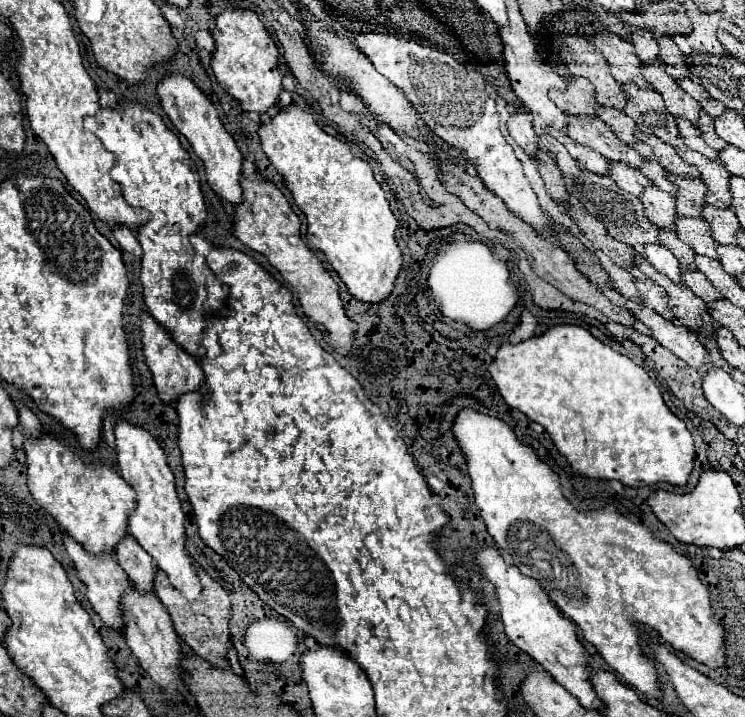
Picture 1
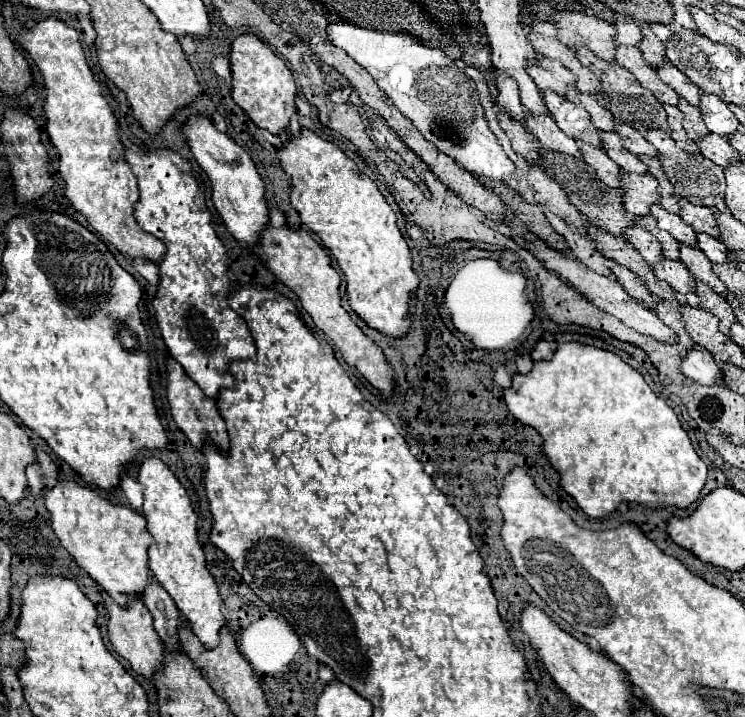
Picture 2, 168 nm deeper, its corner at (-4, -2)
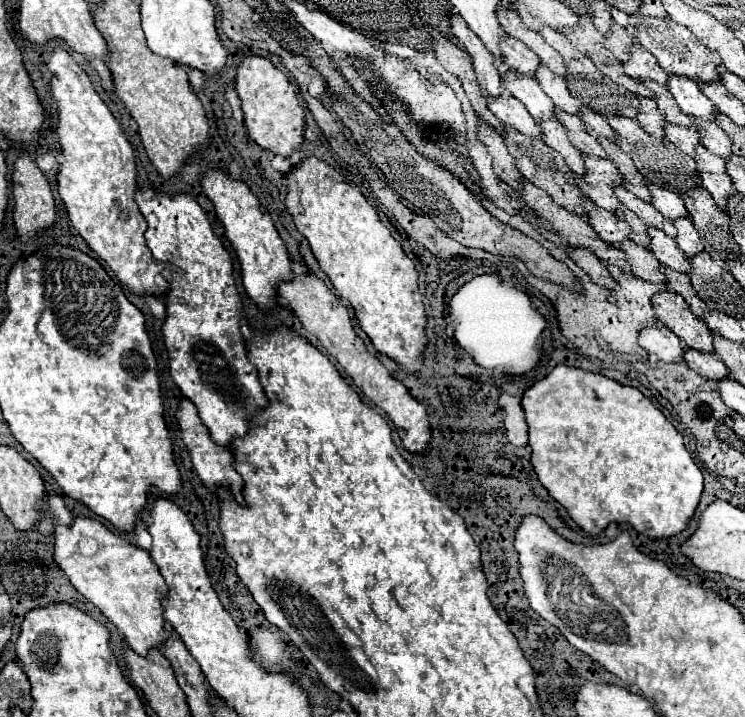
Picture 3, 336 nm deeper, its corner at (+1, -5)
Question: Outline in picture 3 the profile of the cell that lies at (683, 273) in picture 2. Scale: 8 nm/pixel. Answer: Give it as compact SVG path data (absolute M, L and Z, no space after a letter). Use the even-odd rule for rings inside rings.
M624 241L618 247L624 249L626 259L632 265L634 275L638 275L638 277L642 277L644 281L650 281L650 283L666 283L666 277L664 277L664 273L660 269L662 263L654 257L652 251L636 245L634 241Z

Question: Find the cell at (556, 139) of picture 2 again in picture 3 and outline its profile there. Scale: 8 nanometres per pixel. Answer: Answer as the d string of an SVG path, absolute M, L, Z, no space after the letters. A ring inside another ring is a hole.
M488 97L488 107L504 125L514 127L516 131L528 137L542 139L540 123L528 113L528 109L524 109L524 105L516 97L498 97L498 99Z

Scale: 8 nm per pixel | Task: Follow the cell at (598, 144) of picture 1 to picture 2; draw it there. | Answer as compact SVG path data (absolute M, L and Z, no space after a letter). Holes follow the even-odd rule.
M543 90L541 96L543 96L543 102L545 102L549 114L555 118L557 126L559 126L567 136L579 138L579 140L583 140L583 142L587 142L587 144L593 144L593 146L601 146L599 132L597 132L597 128L591 124L589 114L587 114L583 108L571 104L569 100L561 98L559 94L555 94L555 92L551 92L551 90Z

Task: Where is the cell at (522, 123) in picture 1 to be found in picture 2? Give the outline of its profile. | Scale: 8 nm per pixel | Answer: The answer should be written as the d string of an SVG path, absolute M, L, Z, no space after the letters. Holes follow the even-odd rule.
M493 70L493 74L495 74L497 90L499 90L497 102L501 104L501 108L503 108L509 116L513 116L513 118L517 118L519 122L523 122L523 116L525 116L523 112L525 112L525 108L523 108L523 104L521 104L521 100L519 100L519 90L517 90L515 80L513 80L511 76L503 74L501 70Z

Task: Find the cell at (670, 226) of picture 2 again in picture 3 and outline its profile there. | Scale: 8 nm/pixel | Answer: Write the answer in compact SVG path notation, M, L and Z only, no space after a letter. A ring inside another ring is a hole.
M616 187L614 193L618 195L620 203L626 205L630 211L634 211L634 213L636 213L636 215L638 215L648 227L662 229L668 237L676 237L676 229L674 229L674 225L668 223L668 221L662 217L662 213L656 211L650 203L646 203L646 201L642 201L642 199L638 199L638 197L634 197L634 195L632 195L630 191L626 191L624 187Z

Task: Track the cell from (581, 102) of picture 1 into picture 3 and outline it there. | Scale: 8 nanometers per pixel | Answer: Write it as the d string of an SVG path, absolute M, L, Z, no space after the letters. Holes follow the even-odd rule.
M510 35L502 37L502 55L504 55L504 63L508 65L508 69L514 69L526 77L534 77L534 73L540 65L538 55L534 55L534 51L526 49L526 45L522 45L522 41L518 41Z

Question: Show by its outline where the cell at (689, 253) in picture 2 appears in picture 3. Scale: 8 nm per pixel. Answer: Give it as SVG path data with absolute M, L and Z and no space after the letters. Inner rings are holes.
M648 227L648 237L650 237L650 249L654 253L654 257L658 257L658 261L662 261L662 265L672 267L676 271L682 273L690 273L690 261L686 257L686 253L682 253L682 249L678 249L678 243L668 237L666 233Z

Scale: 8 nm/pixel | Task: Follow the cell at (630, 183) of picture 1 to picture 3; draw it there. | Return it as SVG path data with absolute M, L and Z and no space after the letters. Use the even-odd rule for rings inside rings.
M540 121L542 131L544 131L544 143L548 143L552 149L556 149L566 163L570 163L570 169L574 169L574 173L584 175L586 173L586 165L584 165L584 157L582 153L568 141L568 133L564 129L562 123L558 121Z

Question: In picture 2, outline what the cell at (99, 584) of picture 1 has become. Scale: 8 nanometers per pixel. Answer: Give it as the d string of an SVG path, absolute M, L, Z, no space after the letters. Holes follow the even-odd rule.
M105 592L101 596L105 600L105 608L107 608L107 614L109 614L107 630L109 630L109 640L111 640L113 648L115 648L115 652L119 656L123 656L131 664L133 672L137 672L143 678L151 680L153 674L159 668L163 668L163 656L165 656L163 642L161 642L161 638L157 636L157 632L153 628L153 616L149 614L149 610L145 608L145 604L141 600L131 602L127 608L121 608Z

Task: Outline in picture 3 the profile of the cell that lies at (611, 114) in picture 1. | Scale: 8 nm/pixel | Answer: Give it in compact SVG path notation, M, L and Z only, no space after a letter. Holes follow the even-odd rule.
M540 65L536 71L536 81L540 83L540 87L544 89L544 93L554 101L554 105L570 115L580 115L580 103L570 95L566 81L560 77L554 77L554 73L550 73L550 69L546 69L546 65Z

